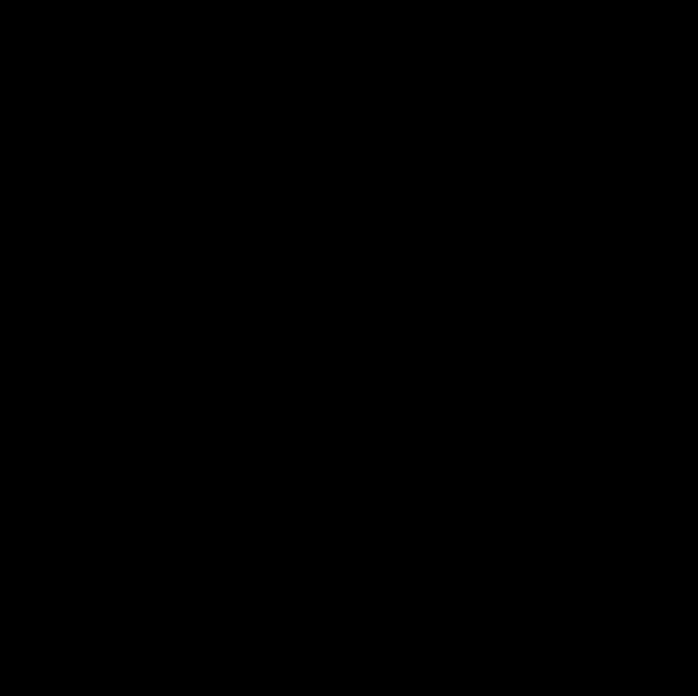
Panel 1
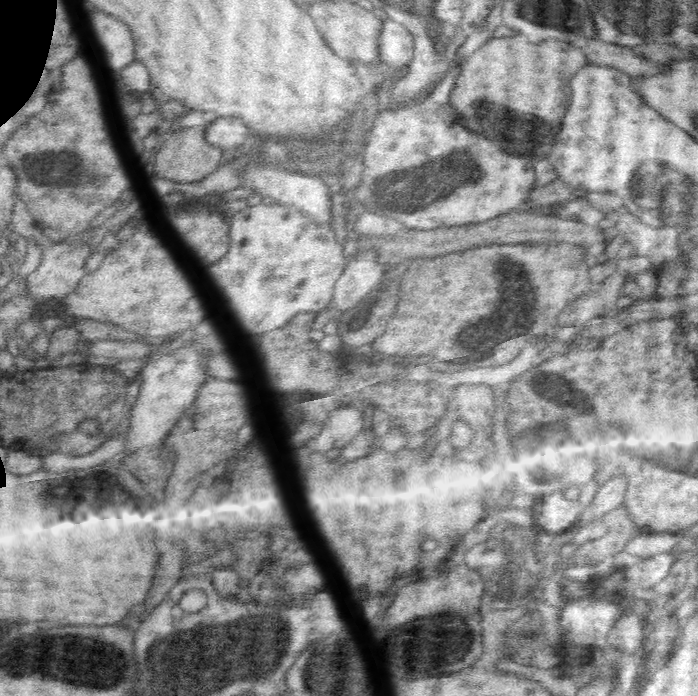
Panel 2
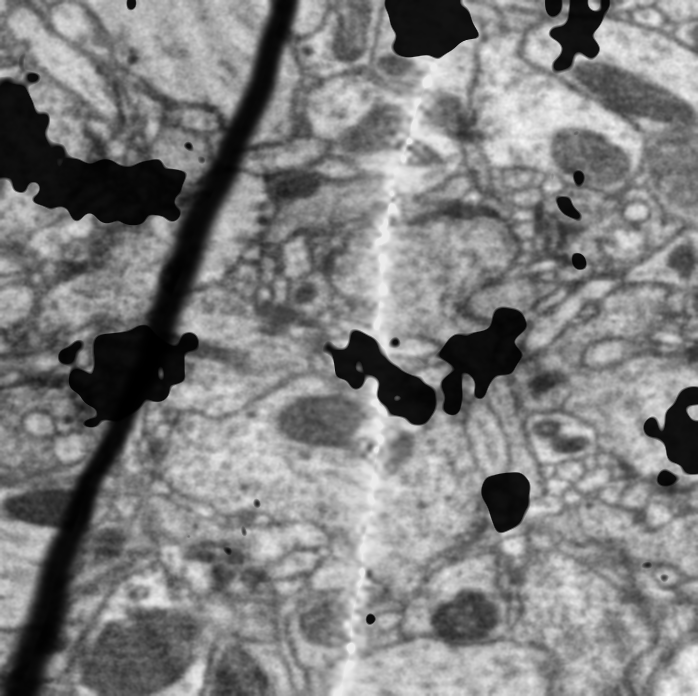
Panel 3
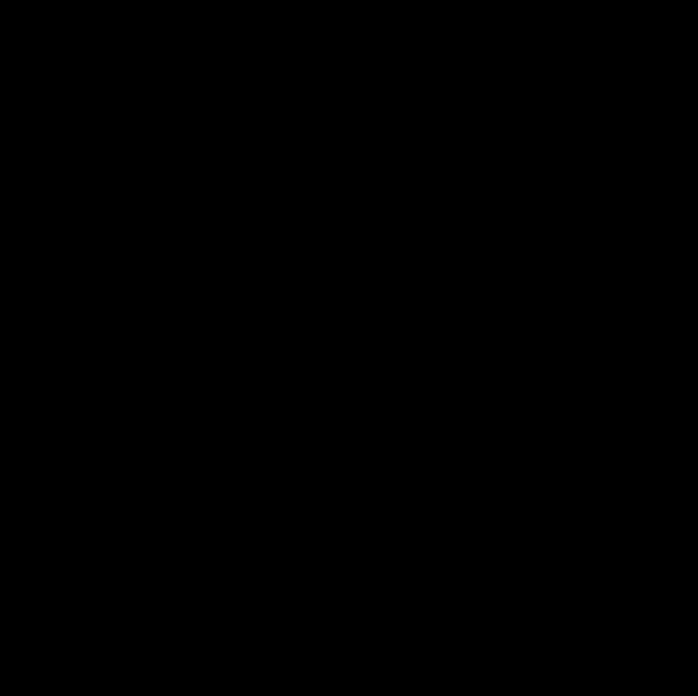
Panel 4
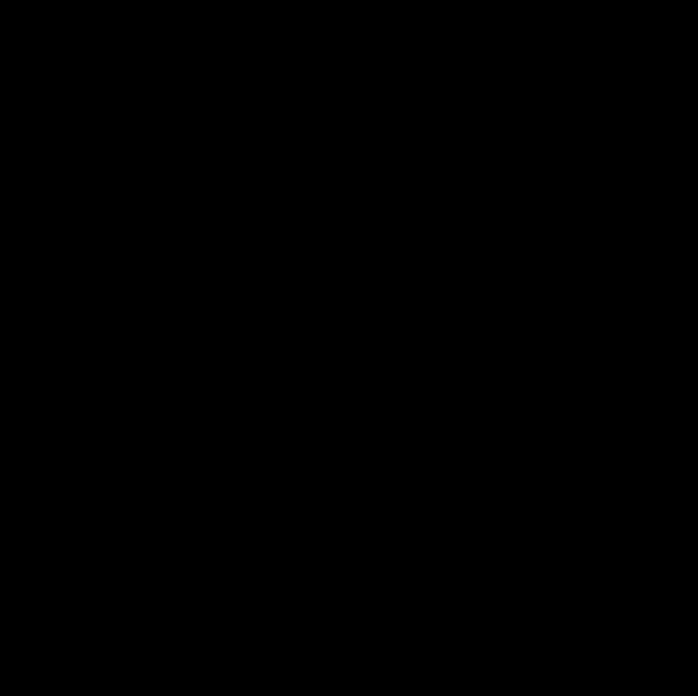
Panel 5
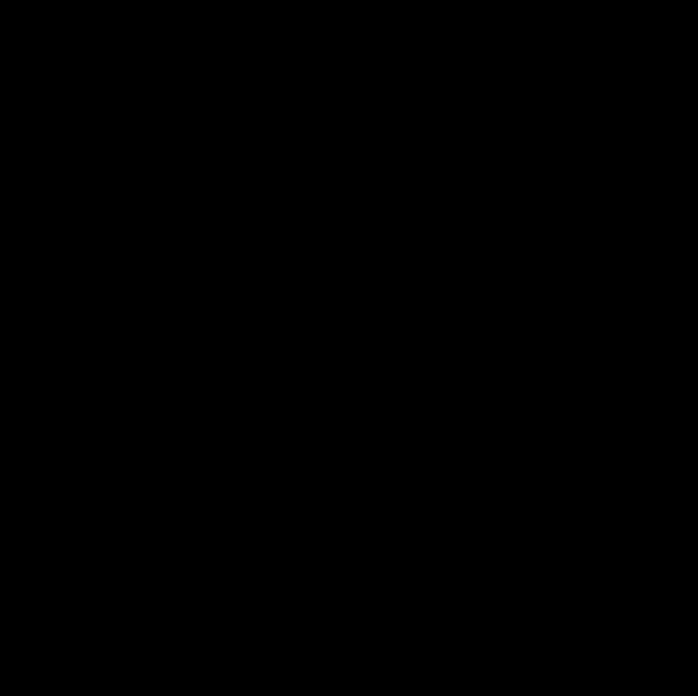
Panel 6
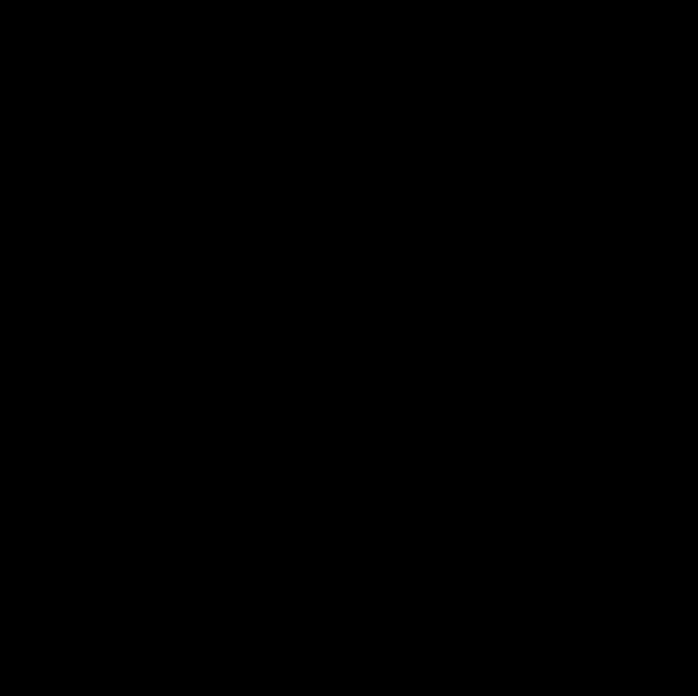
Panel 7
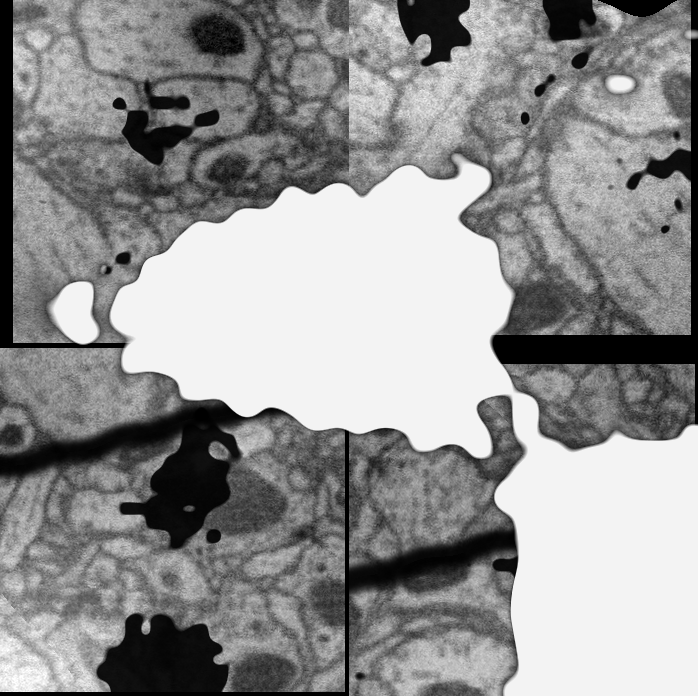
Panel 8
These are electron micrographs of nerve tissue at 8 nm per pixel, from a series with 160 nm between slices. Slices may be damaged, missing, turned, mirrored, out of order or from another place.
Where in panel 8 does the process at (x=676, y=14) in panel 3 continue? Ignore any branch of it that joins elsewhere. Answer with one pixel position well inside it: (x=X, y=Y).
(x=312, y=73)

